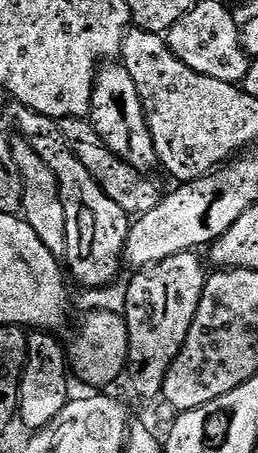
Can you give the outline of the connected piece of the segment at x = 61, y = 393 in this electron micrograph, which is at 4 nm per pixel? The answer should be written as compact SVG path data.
M35 333L28 338L26 359L17 389L17 419L31 433L44 430L56 422L67 409L65 407L69 399L69 365L66 350L64 353L58 341L47 336L51 335Z

